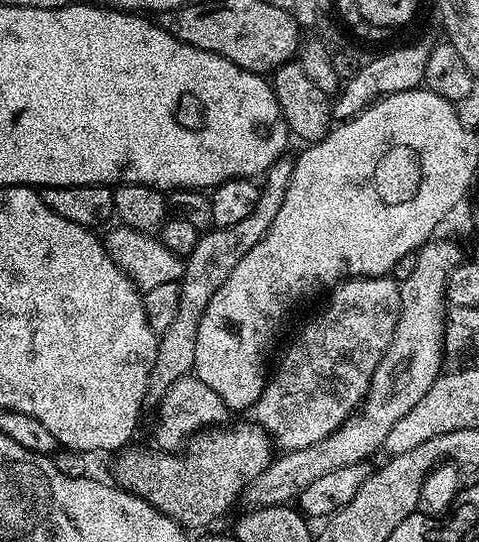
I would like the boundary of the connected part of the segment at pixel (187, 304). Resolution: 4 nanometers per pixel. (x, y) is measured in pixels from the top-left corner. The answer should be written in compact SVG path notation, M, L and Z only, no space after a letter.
M294 159L274 160L265 173L267 188L265 184L260 191L253 214L241 218L241 222L233 222L233 226L212 227L211 232L204 231L199 237L197 246L193 246L193 254L186 256L183 279L178 283L181 302L177 302L177 315L173 317L173 323L164 332L158 333L157 358L153 362L153 370L147 383L148 393L152 397L162 396L170 384L177 382L194 369L197 354L197 326L201 326L201 318L213 294L217 294L217 290L221 290L229 274L237 270L237 262L241 262L241 258L245 258L245 254L249 254L249 250L253 250L253 246L257 246L257 242L265 238L269 226L273 226L273 218L277 218L277 213L281 210L281 202L285 202L285 194L289 190L294 169Z

